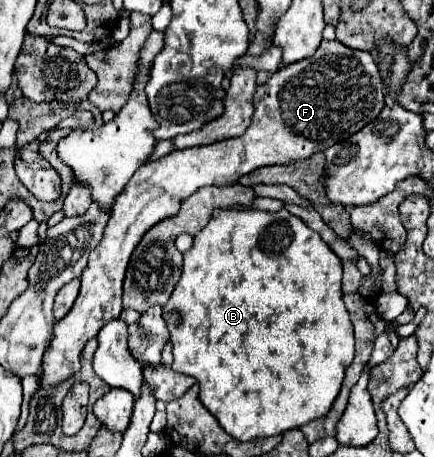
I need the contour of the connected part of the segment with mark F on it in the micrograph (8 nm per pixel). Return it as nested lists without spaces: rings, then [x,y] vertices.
[[[322,40],[320,48],[316,50],[314,56],[304,58],[296,64],[288,64],[288,68],[280,68],[276,70],[266,84],[256,88],[254,94],[254,114],[252,114],[252,124],[248,126],[248,130],[238,136],[238,138],[228,138],[216,144],[208,144],[208,146],[196,146],[196,148],[184,148],[184,150],[174,150],[168,156],[162,156],[158,160],[152,160],[148,164],[144,164],[144,168],[140,168],[130,182],[126,184],[124,192],[116,198],[116,204],[112,206],[110,212],[110,220],[104,228],[104,238],[100,240],[100,244],[90,252],[88,258],[88,266],[82,272],[82,286],[80,286],[80,294],[72,306],[72,310],[54,324],[54,338],[50,342],[50,346],[44,352],[44,372],[42,372],[42,386],[56,386],[58,382],[64,382],[66,378],[70,378],[74,372],[80,370],[80,352],[84,348],[84,344],[96,336],[100,332],[100,328],[118,318],[122,312],[122,300],[120,300],[120,292],[122,292],[122,280],[124,280],[124,272],[126,266],[130,262],[130,256],[134,252],[134,248],[138,246],[138,242],[142,240],[142,236],[160,220],[174,216],[180,210],[180,204],[184,198],[192,196],[192,192],[204,188],[204,186],[230,186],[236,184],[240,176],[262,168],[262,166],[270,166],[274,164],[288,164],[294,160],[306,160],[316,152],[322,152],[330,146],[334,146],[336,142],[342,142],[346,138],[350,138],[352,134],[356,134],[358,130],[362,130],[366,124],[370,124],[372,120],[378,118],[380,110],[384,108],[384,84],[380,80],[380,72],[376,68],[376,62],[372,58],[370,52],[362,52],[362,50],[352,50],[346,48],[344,44],[340,44],[338,40]]]

